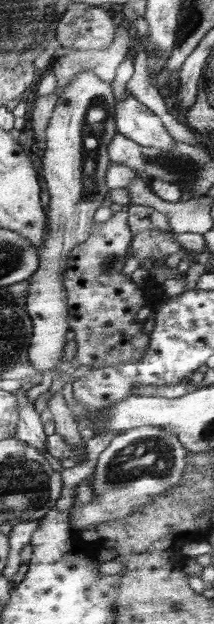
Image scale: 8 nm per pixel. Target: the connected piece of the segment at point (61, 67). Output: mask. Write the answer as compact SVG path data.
M118 27L115 40L101 50L70 50L59 57L52 67L57 80L54 92L62 92L82 70L92 70L103 82L111 84L119 64L129 52L129 35L124 31L124 28Z

